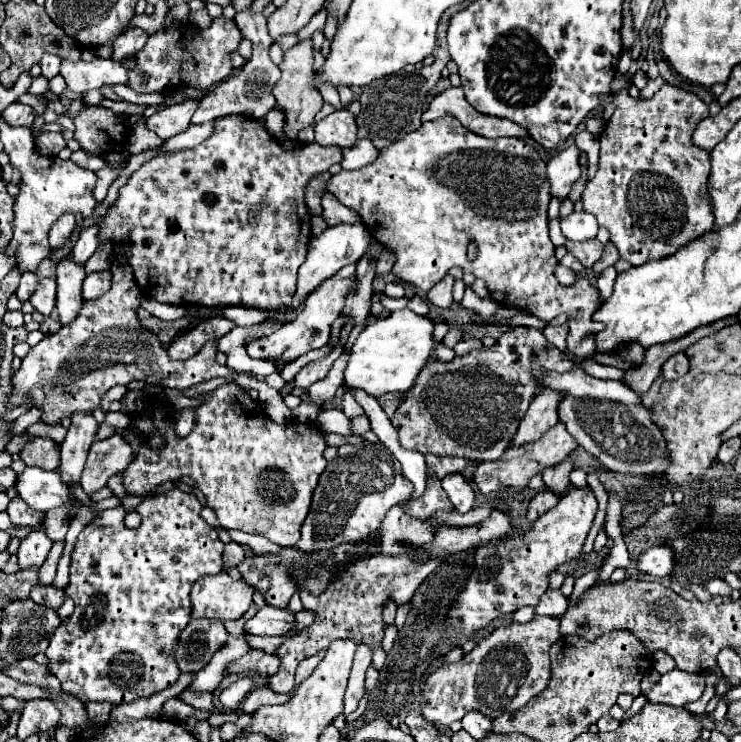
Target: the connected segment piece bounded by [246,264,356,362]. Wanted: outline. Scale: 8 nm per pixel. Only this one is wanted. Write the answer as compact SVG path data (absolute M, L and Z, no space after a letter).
M348 264L346 268L338 270L338 274L330 276L328 280L324 280L316 288L316 292L308 296L306 308L304 308L304 312L296 320L292 320L286 326L278 328L270 336L264 336L264 338L248 342L246 344L248 354L252 358L262 358L262 360L272 360L272 362L292 362L292 360L296 360L298 356L302 356L302 354L306 354L310 350L322 348L328 342L328 338L330 338L330 326L332 326L332 322L342 312L346 296L350 294L350 290L354 286L356 286L356 264Z

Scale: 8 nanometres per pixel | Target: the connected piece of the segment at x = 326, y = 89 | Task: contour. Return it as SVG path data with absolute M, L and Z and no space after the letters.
M323 83L319 91L325 102L333 105L337 110L343 109L338 91L331 84Z

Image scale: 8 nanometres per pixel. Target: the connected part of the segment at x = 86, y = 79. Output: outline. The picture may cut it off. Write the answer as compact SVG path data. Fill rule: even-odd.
M96 58L94 62L62 62L62 72L66 86L72 92L88 92L102 86L116 86L128 82L128 68L114 60Z

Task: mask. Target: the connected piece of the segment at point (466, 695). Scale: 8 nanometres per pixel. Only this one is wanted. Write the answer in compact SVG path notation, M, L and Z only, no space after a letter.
M536 616L526 624L510 622L490 632L460 662L436 668L422 690L422 716L440 726L462 720L466 712L478 710L490 718L522 708L532 696L540 694L550 680L550 646L560 638L560 618Z

